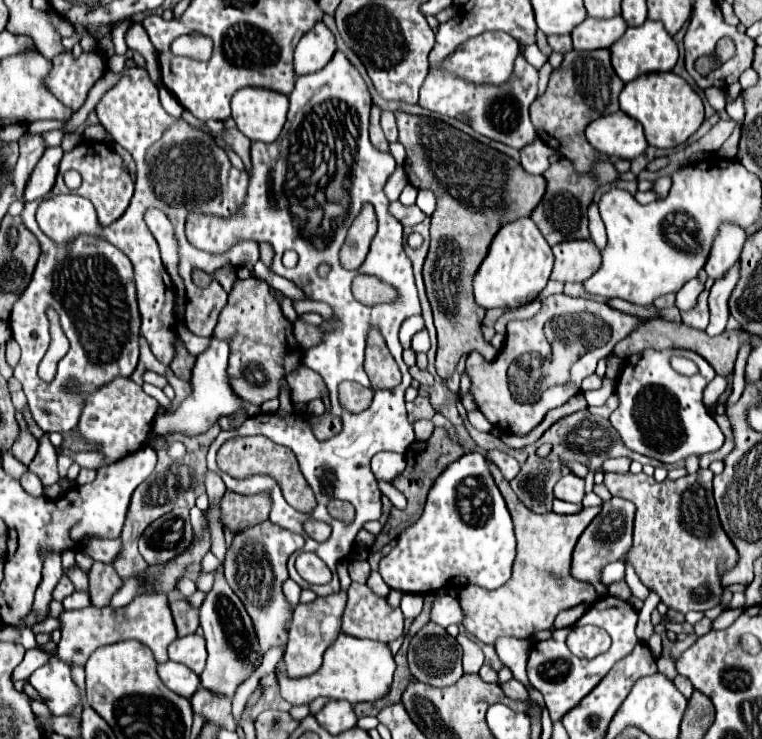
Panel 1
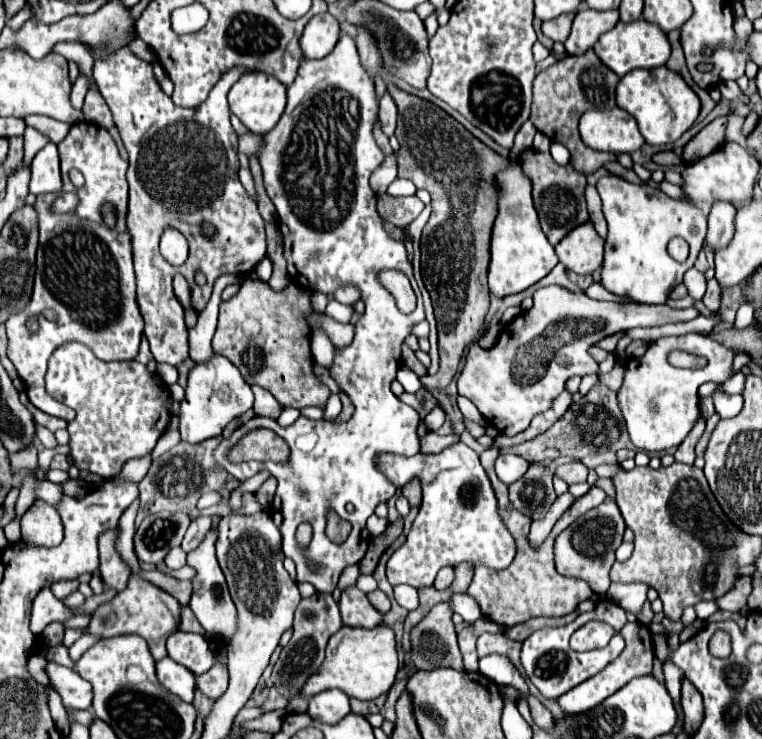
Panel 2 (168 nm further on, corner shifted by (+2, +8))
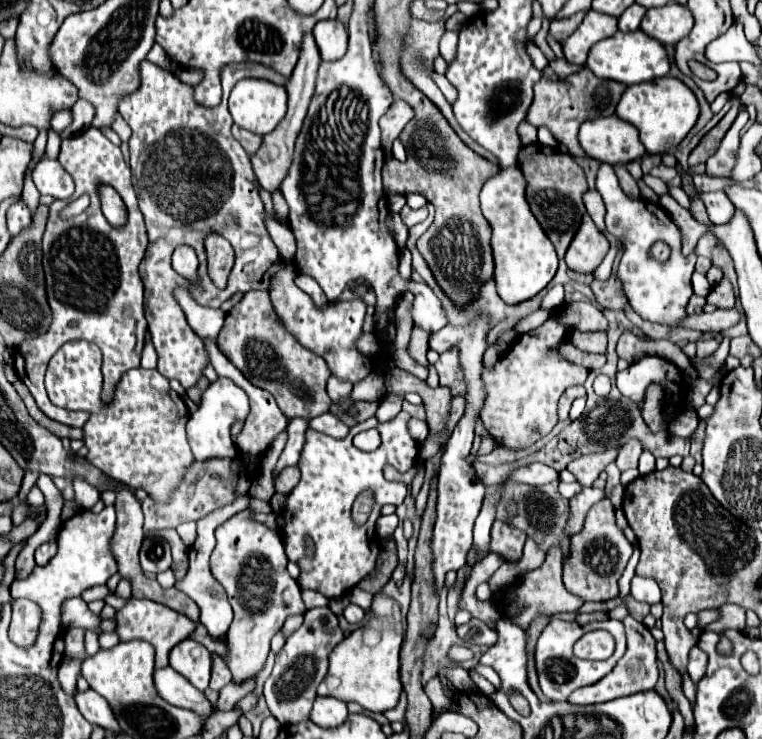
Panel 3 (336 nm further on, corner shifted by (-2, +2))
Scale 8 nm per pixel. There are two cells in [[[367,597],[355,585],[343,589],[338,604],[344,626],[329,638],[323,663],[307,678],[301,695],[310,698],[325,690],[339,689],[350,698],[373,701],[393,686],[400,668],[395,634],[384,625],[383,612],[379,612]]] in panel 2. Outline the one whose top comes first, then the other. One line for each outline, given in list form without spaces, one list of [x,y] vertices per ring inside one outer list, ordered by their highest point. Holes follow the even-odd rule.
[[[355,585],[343,589],[338,604],[344,626],[372,630],[384,623],[383,612],[379,612],[367,597]]]
[[[384,623],[372,630],[343,626],[329,638],[323,663],[307,678],[300,694],[310,698],[325,690],[339,689],[350,698],[373,701],[388,693],[400,668],[395,640],[393,630]]]

